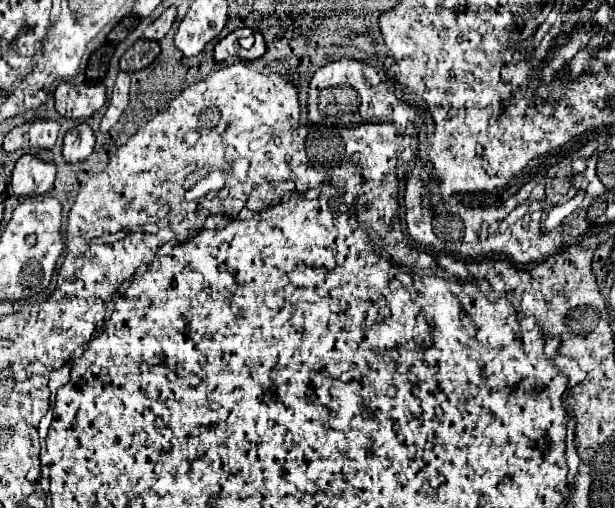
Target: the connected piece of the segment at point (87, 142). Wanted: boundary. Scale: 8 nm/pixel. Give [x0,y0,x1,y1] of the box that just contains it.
[63,123,95,163]

